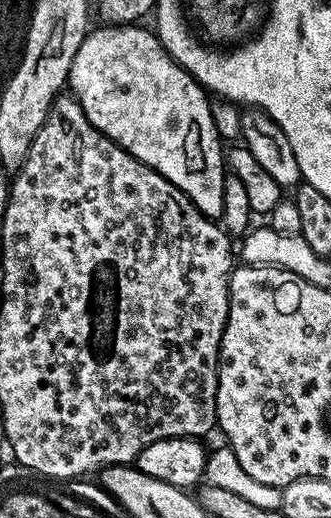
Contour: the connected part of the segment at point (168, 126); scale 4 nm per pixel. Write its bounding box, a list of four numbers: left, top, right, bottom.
[67,24,226,220]

